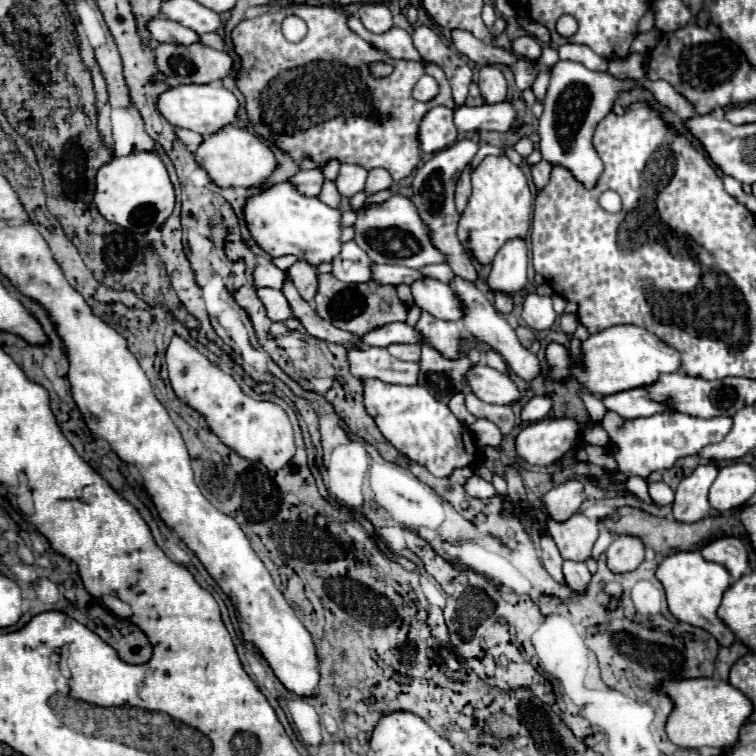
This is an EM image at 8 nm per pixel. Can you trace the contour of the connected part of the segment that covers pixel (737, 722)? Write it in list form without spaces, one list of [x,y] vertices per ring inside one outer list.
[[[684,678],[676,682],[664,682],[660,692],[672,698],[674,708],[666,718],[666,734],[676,746],[684,746],[690,750],[724,750],[736,744],[738,730],[748,722],[752,712],[750,700],[720,678]]]

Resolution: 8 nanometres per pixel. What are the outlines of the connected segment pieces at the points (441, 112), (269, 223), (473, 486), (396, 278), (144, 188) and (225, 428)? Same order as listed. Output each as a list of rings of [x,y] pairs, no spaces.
[[[436,106],[424,114],[424,122],[420,122],[420,150],[422,154],[432,154],[448,148],[456,142],[456,126],[452,122],[452,110],[446,106]]]
[[[290,182],[274,184],[244,204],[244,220],[254,242],[270,256],[294,254],[310,264],[330,262],[340,252],[340,210],[322,204],[318,198],[306,198]]]
[[[470,476],[468,480],[466,480],[466,484],[464,484],[464,490],[470,494],[470,496],[474,496],[474,498],[490,498],[490,496],[494,496],[496,494],[496,490],[494,490],[494,486],[490,484],[490,482],[486,482],[486,480],[482,480],[480,476]]]
[[[372,264],[372,280],[380,284],[412,284],[414,280],[424,278],[418,270],[406,266],[392,266],[392,264]]]
[[[136,152],[122,158],[112,158],[96,174],[94,204],[108,222],[126,230],[144,234],[150,226],[160,226],[174,208],[174,188],[164,162],[156,152]]]
[[[174,336],[166,350],[166,366],[174,394],[184,404],[192,406],[192,410],[202,414],[212,434],[216,434],[220,442],[224,442],[230,450],[250,462],[264,464],[268,470],[280,470],[290,462],[296,450],[294,434],[288,416],[280,406],[248,398],[230,374],[214,368],[214,364],[206,356],[202,356],[180,336]]]

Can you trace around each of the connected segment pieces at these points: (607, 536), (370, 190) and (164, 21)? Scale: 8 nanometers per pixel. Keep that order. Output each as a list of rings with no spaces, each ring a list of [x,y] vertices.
[[[602,528],[602,532],[600,532],[600,536],[598,536],[598,540],[596,540],[596,544],[594,544],[594,548],[592,548],[592,558],[594,560],[598,560],[598,556],[610,546],[610,542],[614,540],[614,536],[606,530],[606,528]]]
[[[374,168],[368,172],[368,182],[366,182],[364,192],[366,192],[366,196],[372,196],[380,190],[388,190],[392,186],[392,182],[394,182],[392,176],[384,168]]]
[[[164,16],[152,18],[152,22],[148,22],[148,32],[156,42],[168,42],[168,44],[198,42],[198,34],[194,30],[188,30],[186,26],[180,26],[178,22],[172,22]]]

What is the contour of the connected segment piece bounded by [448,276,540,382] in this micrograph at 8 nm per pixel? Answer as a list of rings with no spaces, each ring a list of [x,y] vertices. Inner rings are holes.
[[[454,276],[448,286],[452,286],[452,290],[456,290],[456,294],[460,294],[460,302],[464,302],[464,318],[462,318],[462,322],[464,322],[466,332],[472,334],[476,340],[488,344],[488,346],[490,346],[492,350],[496,350],[498,354],[502,354],[502,358],[506,360],[506,364],[510,366],[512,372],[516,372],[516,374],[518,374],[520,378],[524,378],[526,382],[532,382],[532,378],[536,378],[538,372],[540,372],[540,362],[538,362],[538,358],[518,342],[516,332],[514,332],[514,330],[510,328],[510,324],[502,318],[502,314],[498,314],[498,312],[494,310],[494,306],[492,306],[492,304],[488,302],[488,298],[476,288],[476,284],[474,284],[474,282],[464,282],[462,278],[456,278],[456,276]]]

